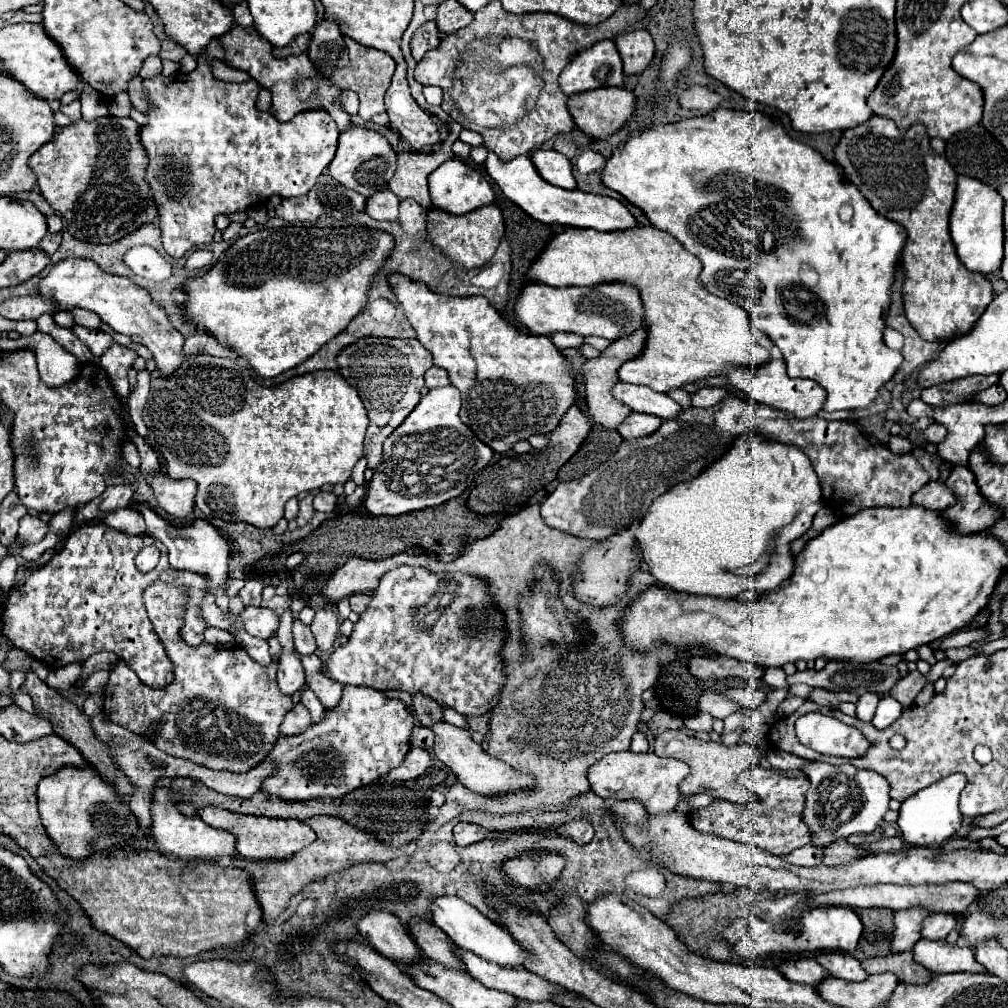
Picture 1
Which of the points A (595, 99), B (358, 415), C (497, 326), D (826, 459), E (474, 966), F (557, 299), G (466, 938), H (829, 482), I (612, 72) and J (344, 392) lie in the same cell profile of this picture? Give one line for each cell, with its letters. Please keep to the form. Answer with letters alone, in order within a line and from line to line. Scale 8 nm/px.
A
B J
C
D H
E
F
G
I

